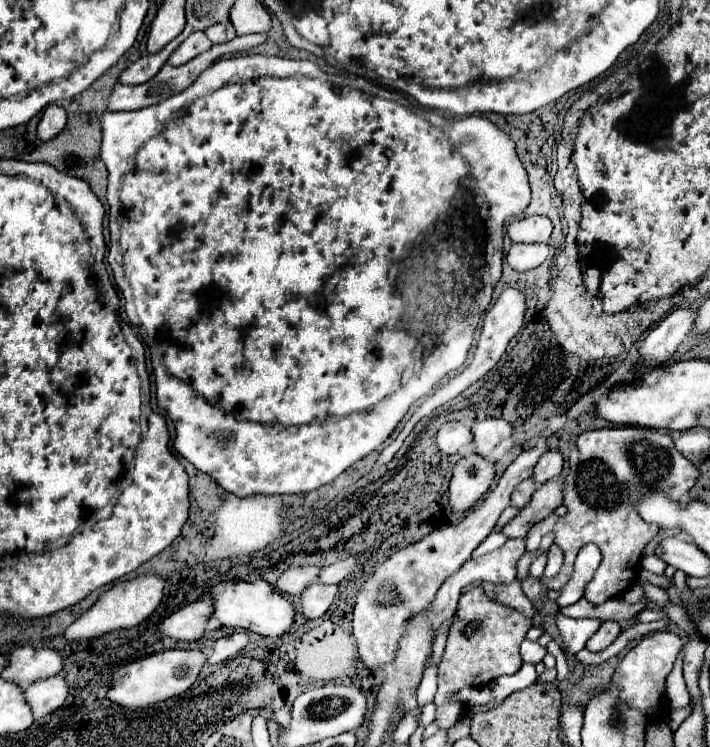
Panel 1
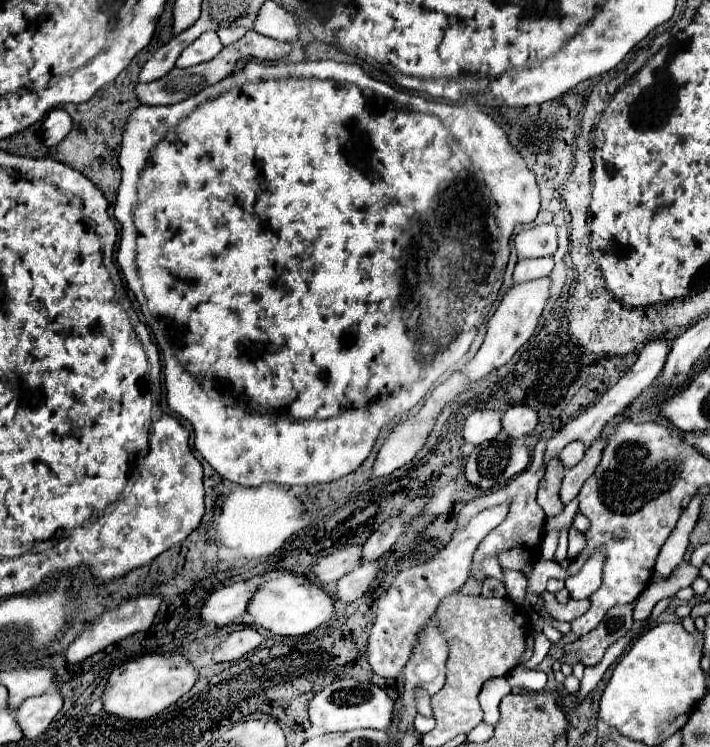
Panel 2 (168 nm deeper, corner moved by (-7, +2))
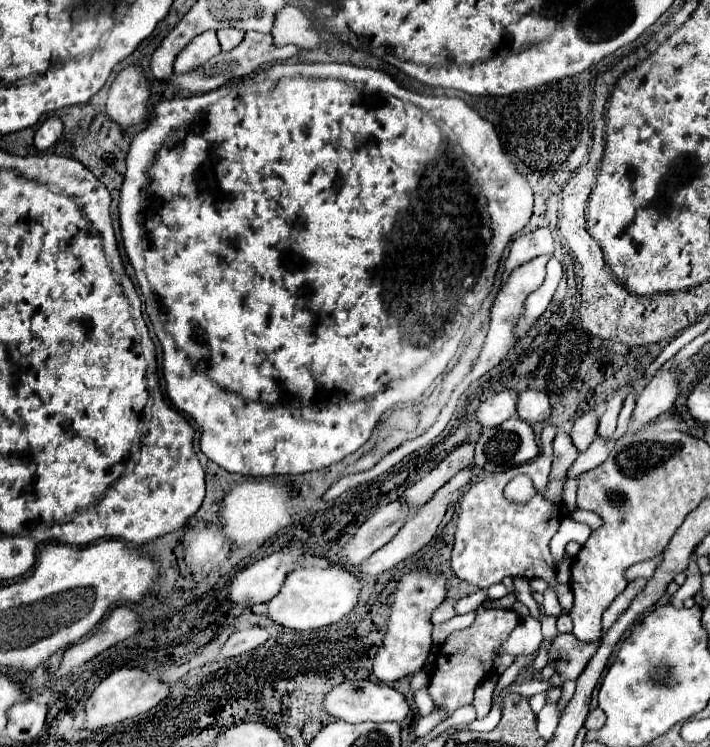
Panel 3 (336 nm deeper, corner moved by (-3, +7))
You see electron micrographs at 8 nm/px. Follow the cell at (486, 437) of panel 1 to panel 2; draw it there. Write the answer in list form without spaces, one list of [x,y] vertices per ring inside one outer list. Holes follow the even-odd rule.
[[[517,404],[505,412],[503,430],[511,438],[525,438],[535,430],[537,422],[539,422],[539,414],[535,408],[525,406],[525,404]]]

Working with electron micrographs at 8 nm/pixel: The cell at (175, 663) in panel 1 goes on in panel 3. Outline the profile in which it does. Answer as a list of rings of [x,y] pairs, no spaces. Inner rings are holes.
[[[119,667],[111,675],[107,675],[99,687],[93,691],[93,695],[85,703],[85,727],[97,729],[105,725],[115,725],[119,721],[137,717],[141,713],[147,713],[155,705],[159,705],[169,695],[171,685],[165,681],[157,681],[151,677],[151,673],[143,667]]]

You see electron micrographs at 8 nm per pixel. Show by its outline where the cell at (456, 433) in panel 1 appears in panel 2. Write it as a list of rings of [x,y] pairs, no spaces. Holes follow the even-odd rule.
[[[475,410],[467,420],[463,428],[463,438],[471,444],[481,444],[487,440],[493,440],[501,430],[501,416],[499,410]]]

